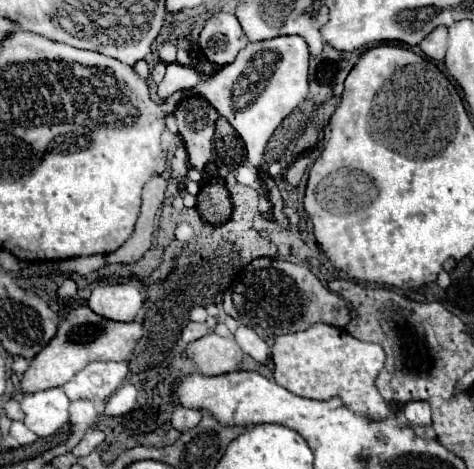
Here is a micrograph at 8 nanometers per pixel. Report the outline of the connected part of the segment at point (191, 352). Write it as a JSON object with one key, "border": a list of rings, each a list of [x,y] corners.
{"border":[[[206,334],[186,346],[186,354],[196,362],[200,374],[220,376],[238,370],[242,362],[242,350],[234,338],[222,338],[218,334]]]}

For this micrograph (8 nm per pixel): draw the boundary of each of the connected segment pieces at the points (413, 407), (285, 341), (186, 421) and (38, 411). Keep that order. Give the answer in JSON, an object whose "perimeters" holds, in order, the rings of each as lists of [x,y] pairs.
{"perimeters":[[[[408,402],[404,406],[404,416],[414,426],[424,426],[426,430],[432,428],[432,412],[430,412],[428,402]]],[[[312,324],[304,332],[278,336],[272,346],[274,380],[296,396],[310,400],[340,398],[348,410],[370,420],[384,420],[390,416],[390,406],[378,392],[374,380],[384,366],[384,350],[380,344],[360,342],[346,330]]],[[[176,406],[174,412],[172,412],[172,426],[182,432],[182,430],[188,430],[192,426],[196,426],[196,422],[200,422],[202,418],[202,412],[200,410],[190,410],[190,408],[184,408],[184,406]]],[[[62,388],[24,394],[24,398],[20,400],[20,406],[26,414],[24,424],[36,436],[50,436],[58,432],[62,424],[68,422],[70,400]]]]}

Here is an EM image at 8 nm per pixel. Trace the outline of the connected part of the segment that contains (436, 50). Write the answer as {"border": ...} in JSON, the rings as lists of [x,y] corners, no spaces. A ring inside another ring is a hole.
{"border":[[[438,26],[418,46],[430,60],[444,60],[446,42],[448,42],[448,30],[446,26]]]}

